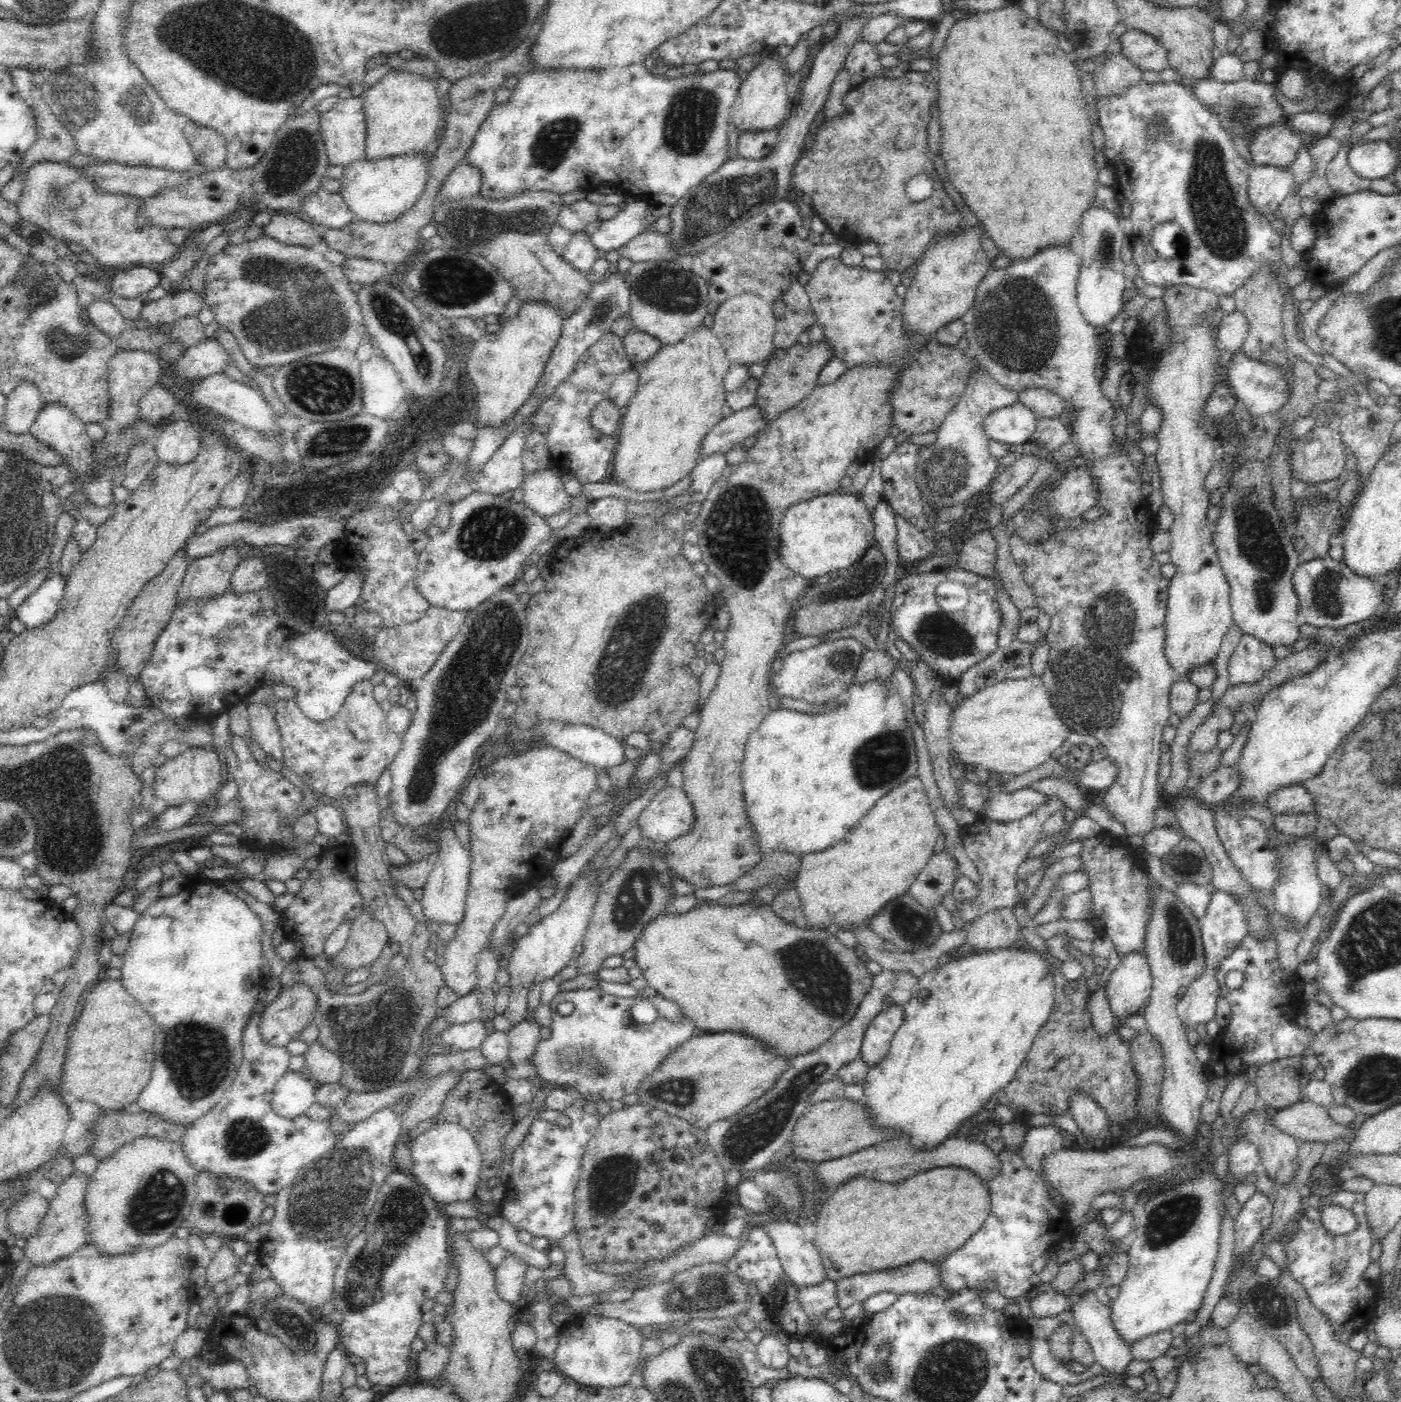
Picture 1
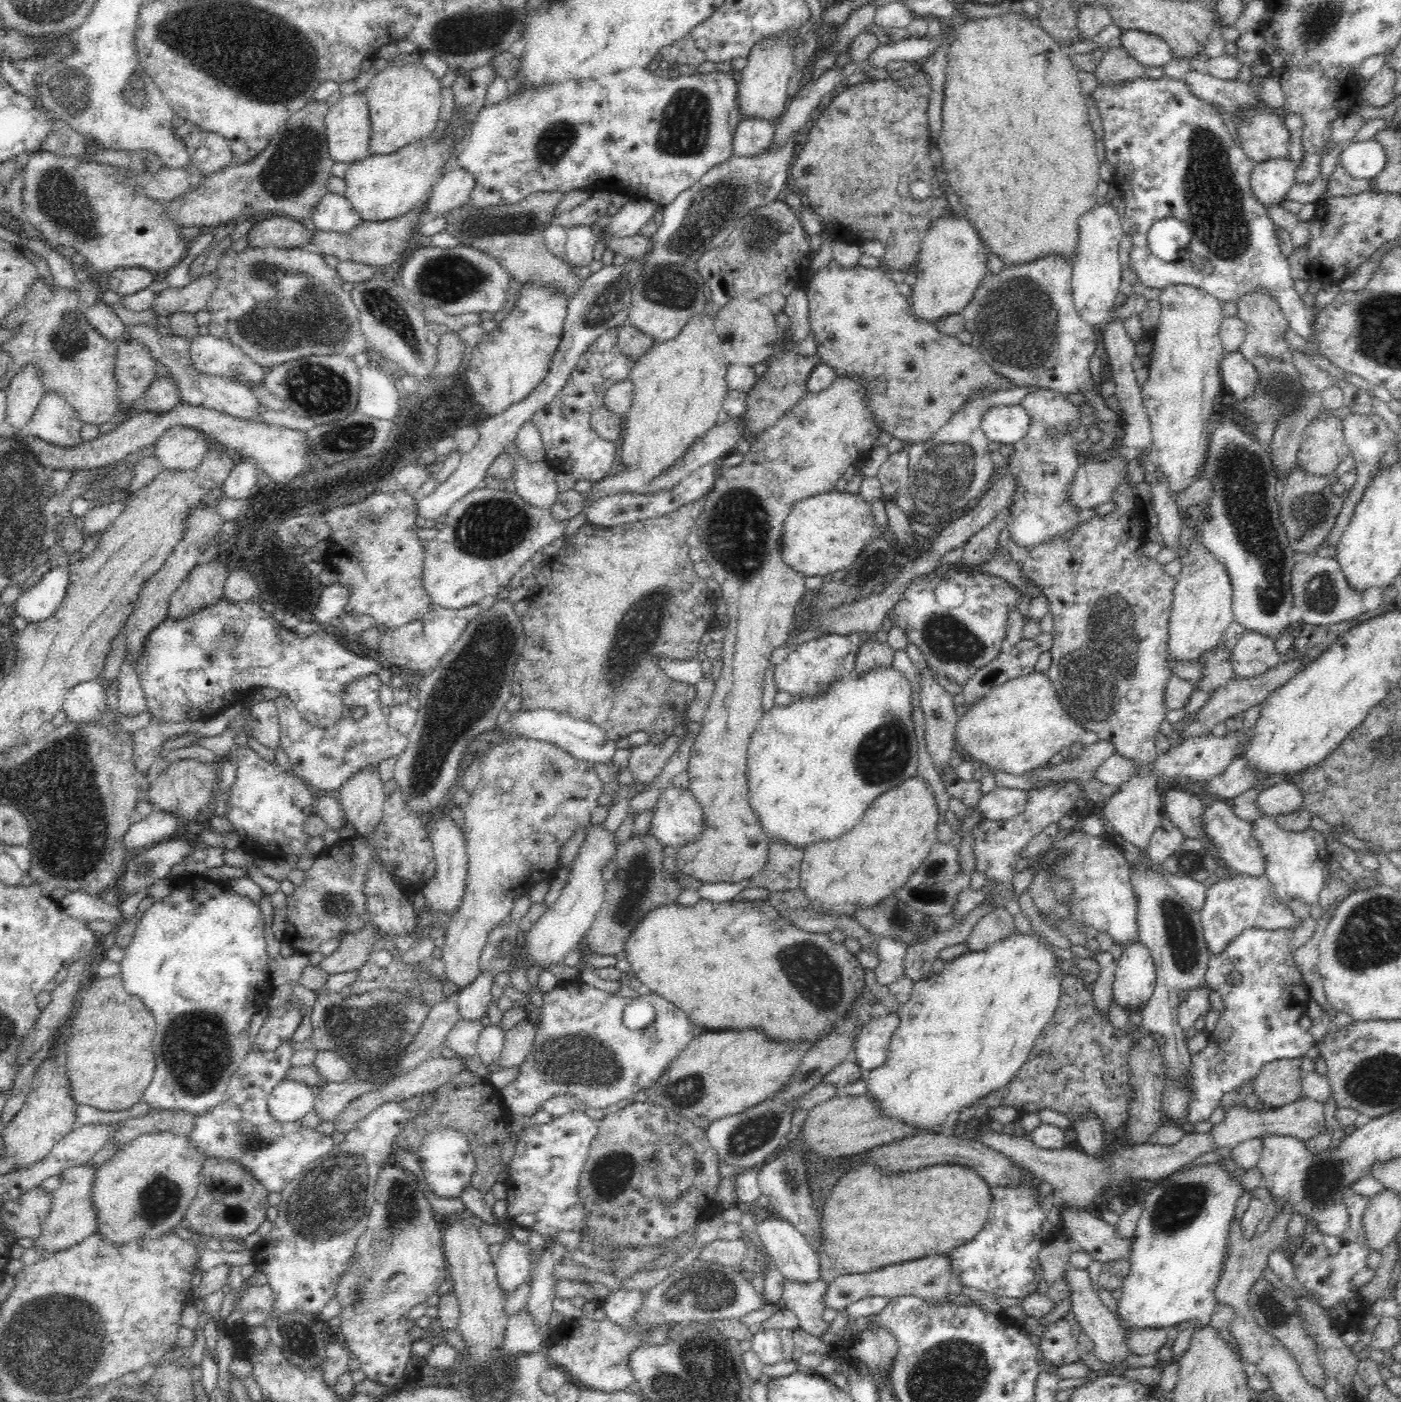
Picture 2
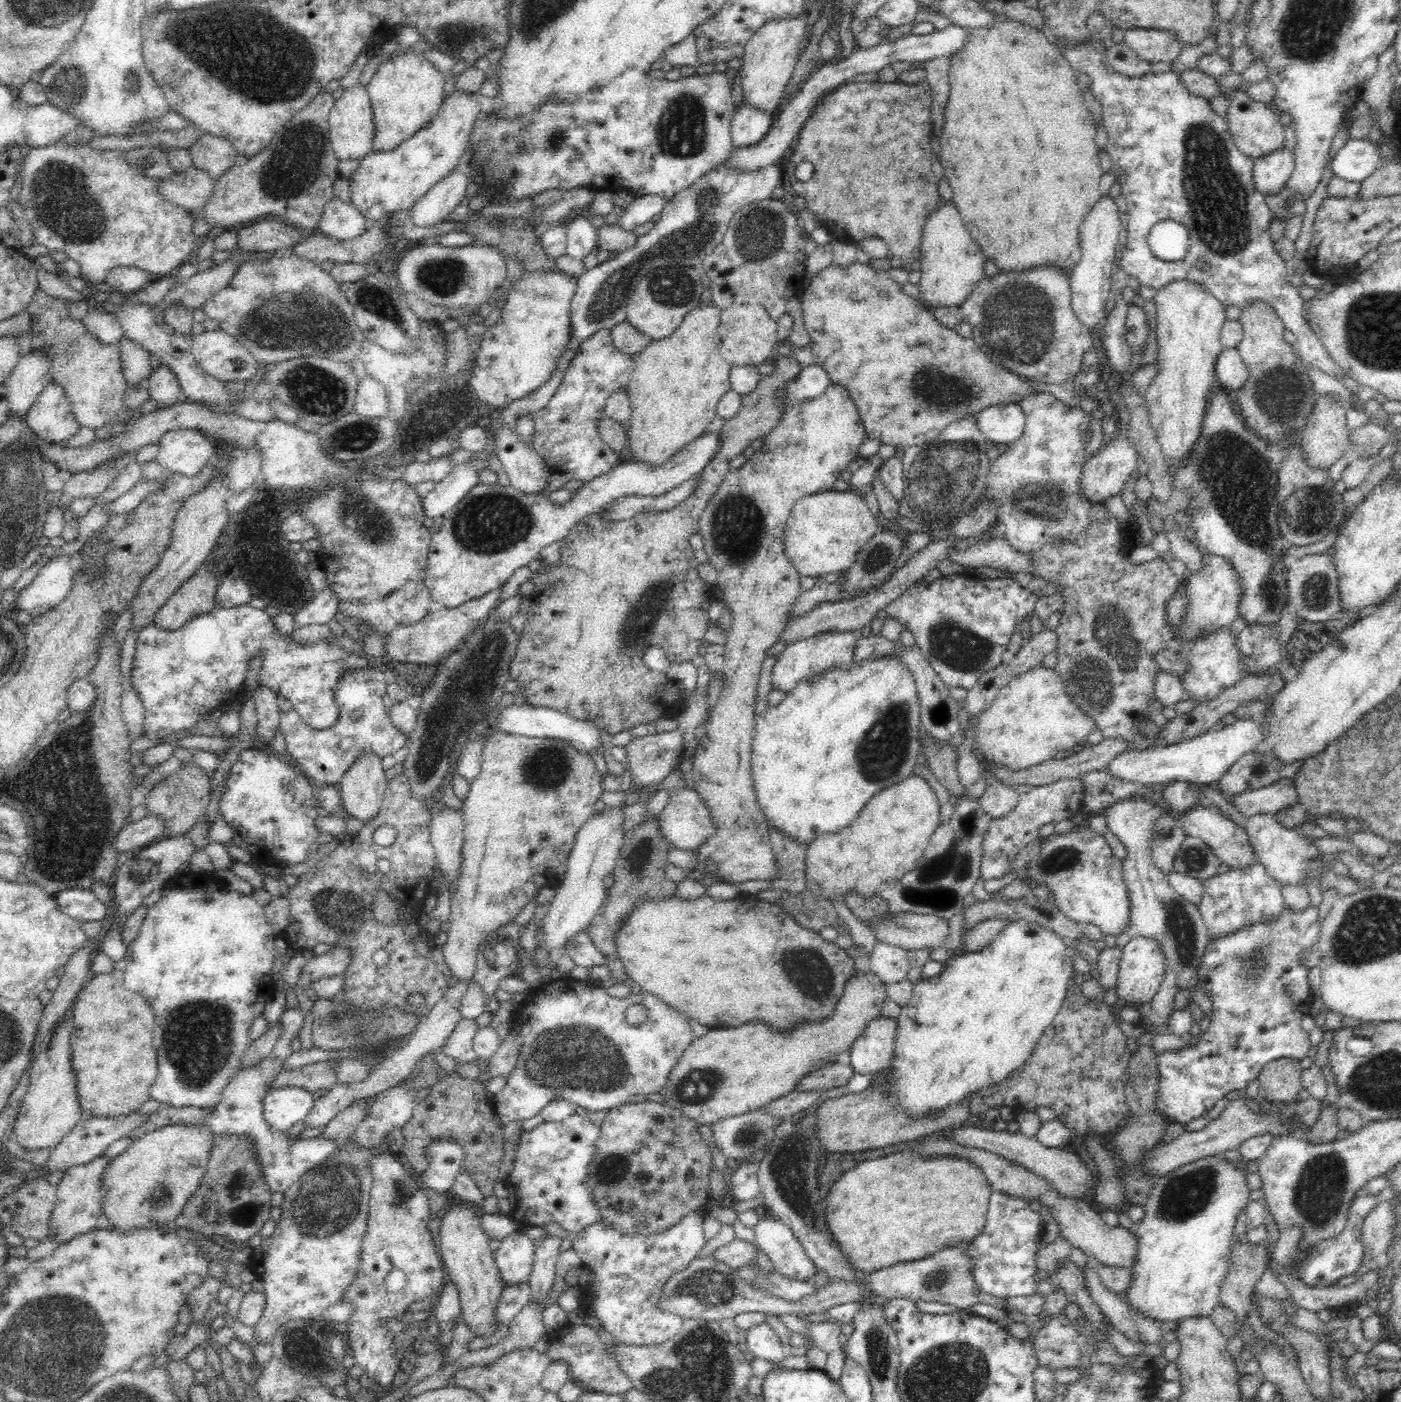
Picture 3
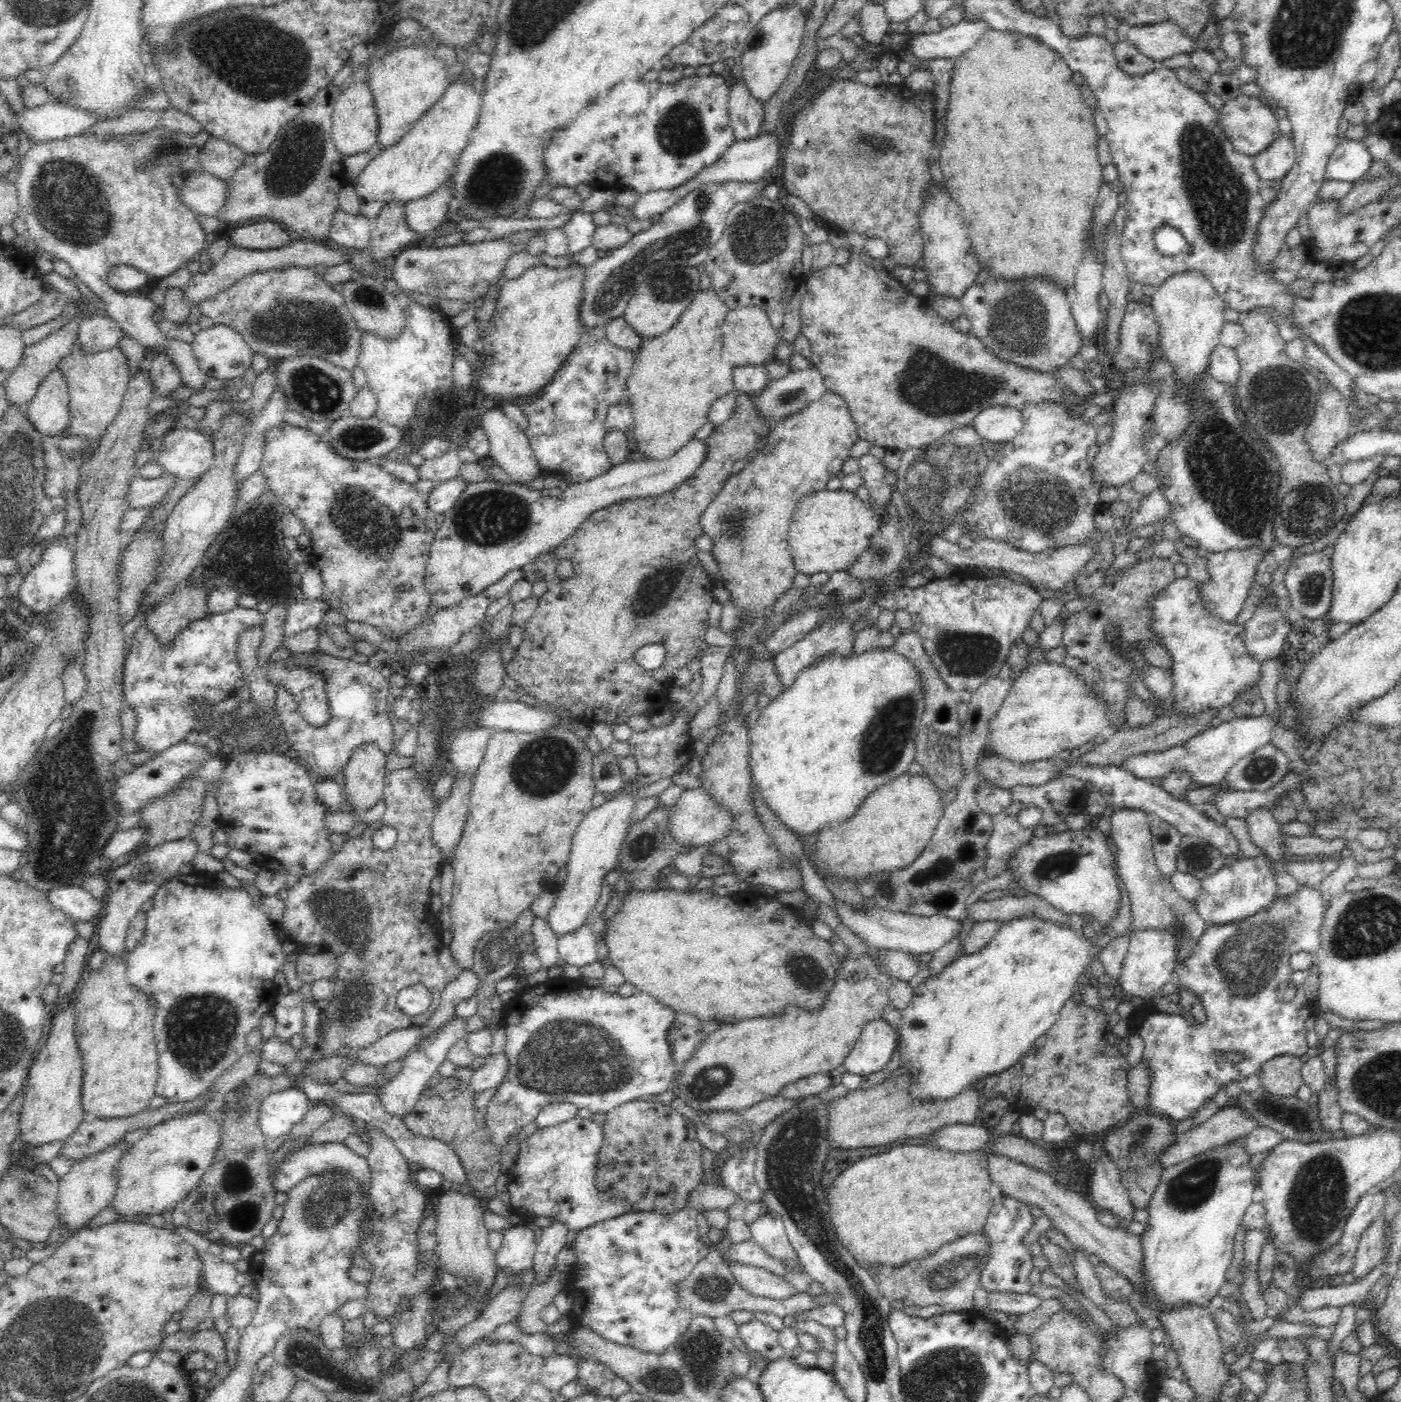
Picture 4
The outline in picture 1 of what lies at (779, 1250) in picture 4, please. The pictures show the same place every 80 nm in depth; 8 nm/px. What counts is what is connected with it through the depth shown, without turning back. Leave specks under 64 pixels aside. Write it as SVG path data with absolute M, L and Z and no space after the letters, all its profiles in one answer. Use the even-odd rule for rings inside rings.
M770 1222L764 1226L784 1273L798 1287L815 1286L826 1279L820 1253L804 1238L798 1224Z

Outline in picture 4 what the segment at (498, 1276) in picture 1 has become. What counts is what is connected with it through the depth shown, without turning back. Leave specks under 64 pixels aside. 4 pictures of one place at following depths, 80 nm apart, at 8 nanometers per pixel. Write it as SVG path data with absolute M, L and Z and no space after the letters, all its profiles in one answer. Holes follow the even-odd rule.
M527 1222L510 1226L503 1231L501 1247L495 1252L498 1269L511 1275L521 1275L533 1268L539 1233L532 1230Z

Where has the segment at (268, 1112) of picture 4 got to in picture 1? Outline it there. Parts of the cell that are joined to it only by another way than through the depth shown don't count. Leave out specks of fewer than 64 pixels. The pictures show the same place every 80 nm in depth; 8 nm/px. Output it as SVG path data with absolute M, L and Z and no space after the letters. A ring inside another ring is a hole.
M298 1071L286 1072L274 1085L270 1102L272 1111L284 1118L304 1115L315 1102L318 1085L314 1078L306 1079Z

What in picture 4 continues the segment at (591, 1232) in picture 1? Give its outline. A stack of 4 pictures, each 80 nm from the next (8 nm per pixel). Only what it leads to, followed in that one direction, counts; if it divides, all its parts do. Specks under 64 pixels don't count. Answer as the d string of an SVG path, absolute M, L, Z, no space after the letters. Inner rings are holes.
M636 1099L621 1104L606 1113L603 1143L596 1169L596 1186L623 1196L631 1204L631 1212L645 1210L668 1214L686 1207L688 1194L702 1180L702 1145L696 1137L694 1122L675 1109L654 1099Z

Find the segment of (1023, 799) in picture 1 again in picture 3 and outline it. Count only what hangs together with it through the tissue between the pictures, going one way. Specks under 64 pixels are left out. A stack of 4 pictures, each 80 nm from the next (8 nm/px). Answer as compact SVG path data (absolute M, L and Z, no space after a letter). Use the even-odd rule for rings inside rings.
M995 781L992 786L987 786L984 794L977 800L984 813L994 820L1011 812L1018 803L1018 796L1013 787Z

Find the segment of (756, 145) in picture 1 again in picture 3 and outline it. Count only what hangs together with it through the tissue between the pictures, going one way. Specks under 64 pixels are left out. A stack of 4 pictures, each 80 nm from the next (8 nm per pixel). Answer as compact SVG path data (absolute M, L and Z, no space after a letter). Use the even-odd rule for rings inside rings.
M744 101L733 108L731 118L731 137L735 148L758 144L772 126L774 116L756 109Z

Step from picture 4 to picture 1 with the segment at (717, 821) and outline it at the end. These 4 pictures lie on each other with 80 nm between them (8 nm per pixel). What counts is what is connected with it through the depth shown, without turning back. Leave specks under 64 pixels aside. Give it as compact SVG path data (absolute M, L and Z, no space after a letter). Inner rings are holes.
M664 788L637 821L643 838L670 844L692 832L696 824L693 803L683 788Z

